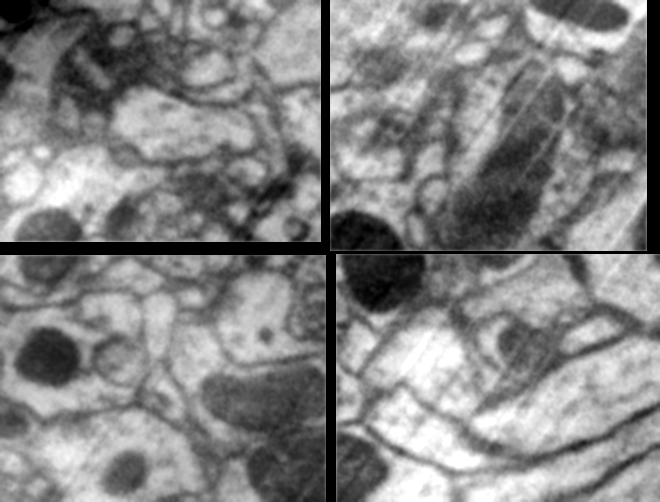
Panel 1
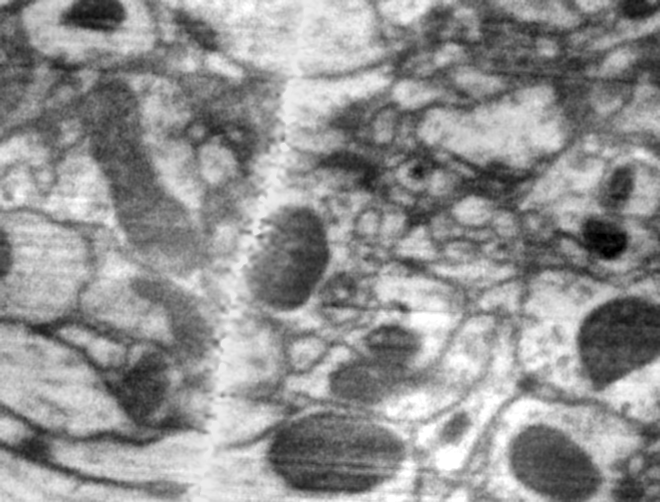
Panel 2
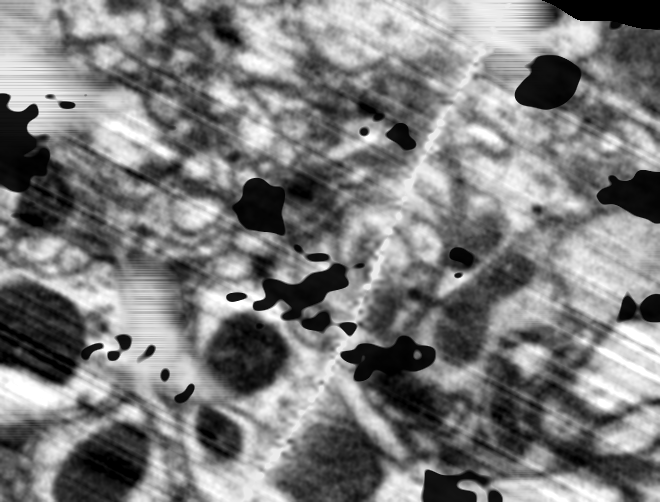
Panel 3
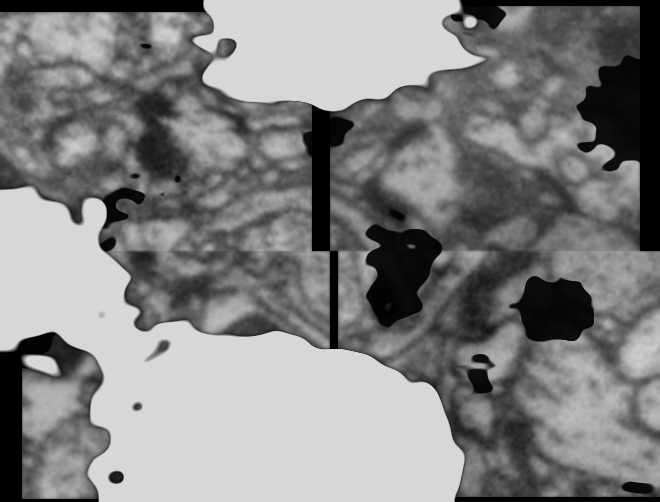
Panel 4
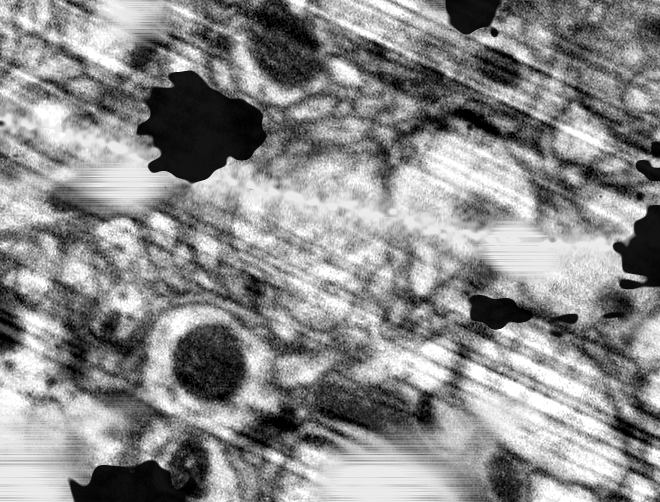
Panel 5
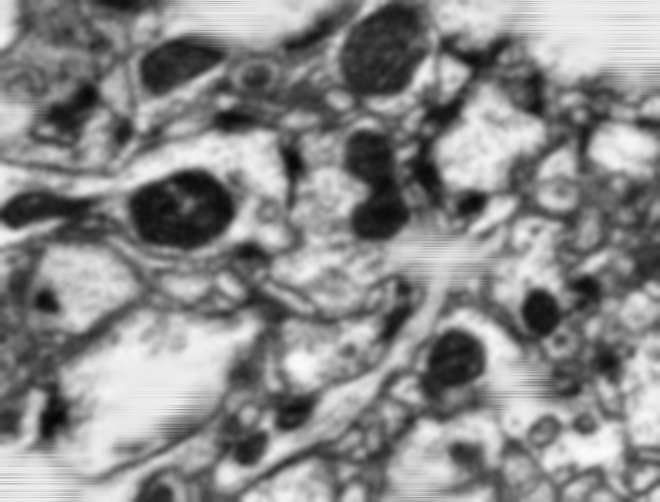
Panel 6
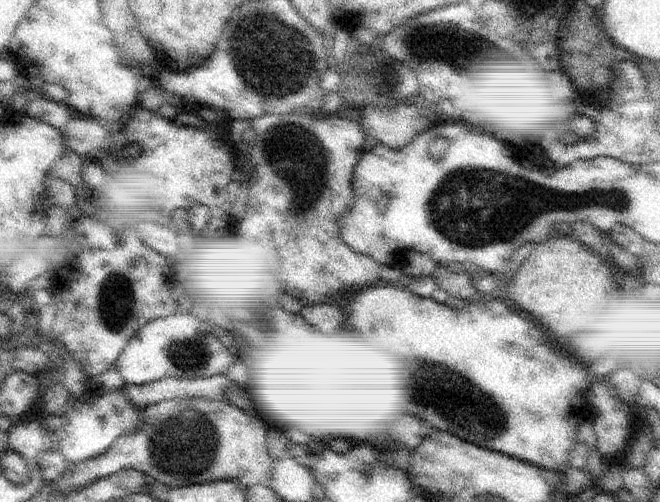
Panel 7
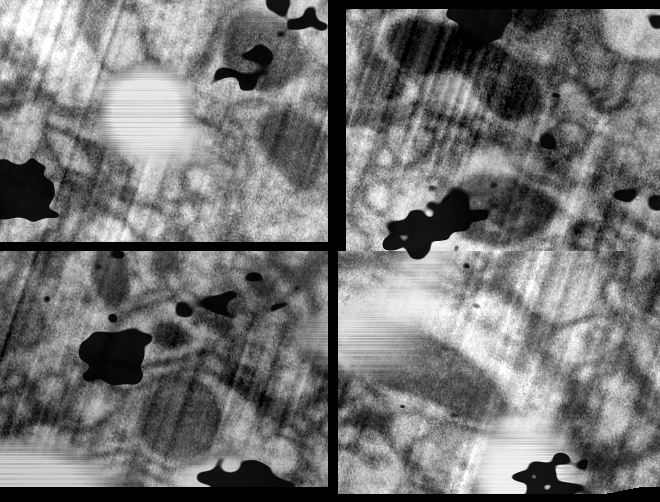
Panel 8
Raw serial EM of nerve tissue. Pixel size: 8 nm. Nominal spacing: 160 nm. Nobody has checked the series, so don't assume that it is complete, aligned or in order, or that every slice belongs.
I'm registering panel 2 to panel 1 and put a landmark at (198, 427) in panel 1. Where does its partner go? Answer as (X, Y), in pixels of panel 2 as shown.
(458, 414)

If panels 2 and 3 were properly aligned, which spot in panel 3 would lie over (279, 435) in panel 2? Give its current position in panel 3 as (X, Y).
(377, 454)

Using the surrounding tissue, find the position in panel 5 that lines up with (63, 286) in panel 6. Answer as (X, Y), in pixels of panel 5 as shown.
(588, 283)

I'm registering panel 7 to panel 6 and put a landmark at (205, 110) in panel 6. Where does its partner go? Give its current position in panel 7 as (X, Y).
(454, 110)

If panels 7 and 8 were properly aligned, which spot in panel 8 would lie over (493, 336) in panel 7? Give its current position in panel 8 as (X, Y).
(500, 327)

